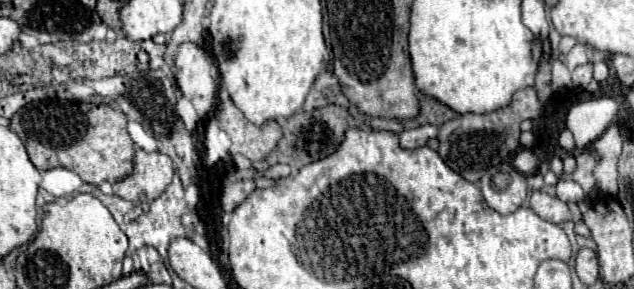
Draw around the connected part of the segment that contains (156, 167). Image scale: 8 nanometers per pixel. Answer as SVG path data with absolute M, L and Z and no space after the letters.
M136 149L134 153L134 169L122 181L116 181L114 193L132 203L142 203L144 199L156 199L164 193L164 189L172 183L174 167L172 159L164 153L146 153Z

